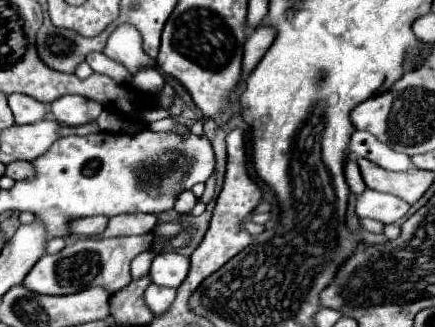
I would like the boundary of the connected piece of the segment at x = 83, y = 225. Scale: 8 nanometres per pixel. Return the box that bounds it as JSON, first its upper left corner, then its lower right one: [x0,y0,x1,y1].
[68,216,108,236]

